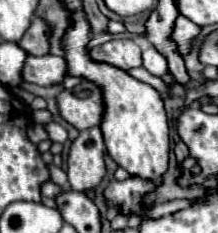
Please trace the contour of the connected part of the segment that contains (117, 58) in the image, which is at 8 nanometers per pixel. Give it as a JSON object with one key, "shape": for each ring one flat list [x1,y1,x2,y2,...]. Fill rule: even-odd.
{"shape":[[114,39,92,49,90,59,118,69,130,69,142,65,142,51,132,39]]}

